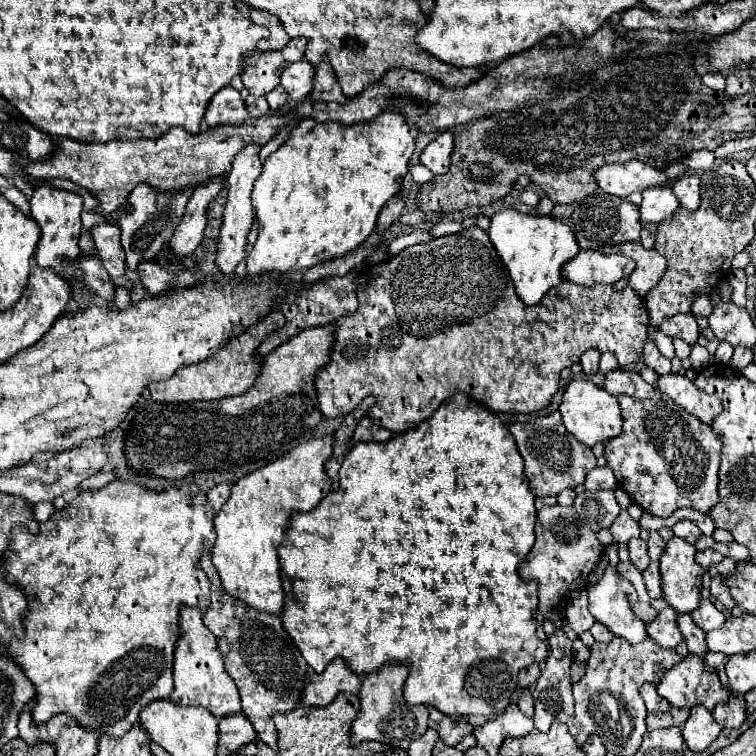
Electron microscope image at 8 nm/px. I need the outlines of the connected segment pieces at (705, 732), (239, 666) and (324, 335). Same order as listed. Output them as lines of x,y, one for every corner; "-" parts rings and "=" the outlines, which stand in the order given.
699,705
691,709
691,715
681,729
687,747
695,753
709,747
717,739
719,731
721,731
721,725
713,719
713,715
705,707
699,707
=
211,553
203,555
201,567
211,579
211,605
203,615
203,623
217,635
217,645
223,655
225,671
235,681
241,695
243,715
255,727
259,739
273,751
277,751
277,729
271,715
275,711
291,711
301,701
301,689
307,675
305,659
293,645
291,637
285,633
283,623
277,615
257,611
223,591
221,579
211,563
=
333,325
321,329
305,329
297,337
289,339
285,345
277,347
261,363
259,377
253,387
243,395
227,397
219,401
191,401
191,403
155,403
147,397
147,391
141,393
133,409
127,411
123,425
127,425
125,447
127,463
137,473
159,479
183,479
195,471
217,471
227,473
227,481
237,481
243,475
279,459
289,449
303,441
321,421
321,411
317,407
317,395
313,377
317,369
329,363
329,349
333,347

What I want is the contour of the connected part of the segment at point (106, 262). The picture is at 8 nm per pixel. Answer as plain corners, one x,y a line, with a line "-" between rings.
103,223
91,229
95,249
99,251
99,259
111,277
119,277
125,273
125,253
121,247
121,231
113,223

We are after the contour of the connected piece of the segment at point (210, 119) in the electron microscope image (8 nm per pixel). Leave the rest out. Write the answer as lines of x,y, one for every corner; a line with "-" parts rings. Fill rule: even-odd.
225,87
221,89
209,103
207,113
205,113
205,121
209,127
219,125
223,121
233,121
233,125
245,121
249,117
245,103
239,95
239,91
235,91
233,87

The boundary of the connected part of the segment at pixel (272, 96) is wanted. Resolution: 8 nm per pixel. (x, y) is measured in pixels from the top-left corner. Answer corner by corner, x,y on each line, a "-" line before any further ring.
279,85
277,89
273,89
273,91
267,95
267,101
269,101
269,105
271,105
271,111
279,111
281,107
285,107
285,105
289,103
289,95
287,95
287,91

